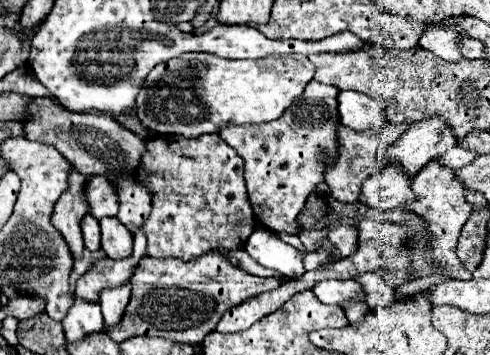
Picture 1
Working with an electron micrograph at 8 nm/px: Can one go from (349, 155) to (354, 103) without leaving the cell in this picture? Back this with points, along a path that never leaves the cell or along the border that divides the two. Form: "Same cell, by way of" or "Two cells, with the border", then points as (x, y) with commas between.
Two cells, with the border (340, 123), (356, 132), (361, 132), (372, 128), (382, 129), (387, 121)

